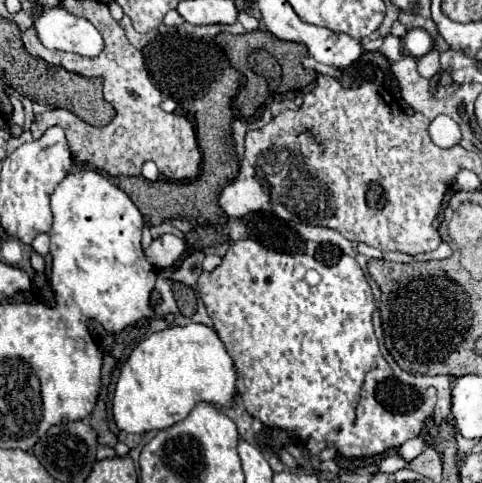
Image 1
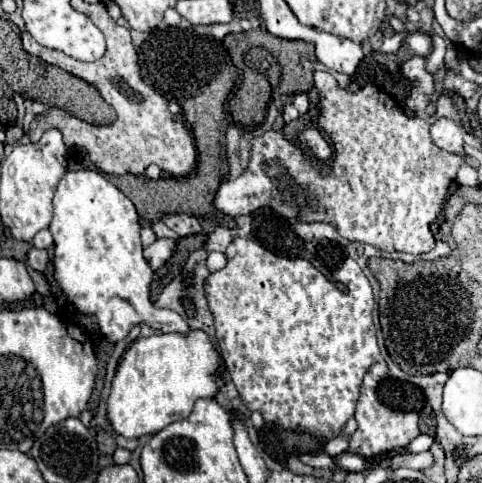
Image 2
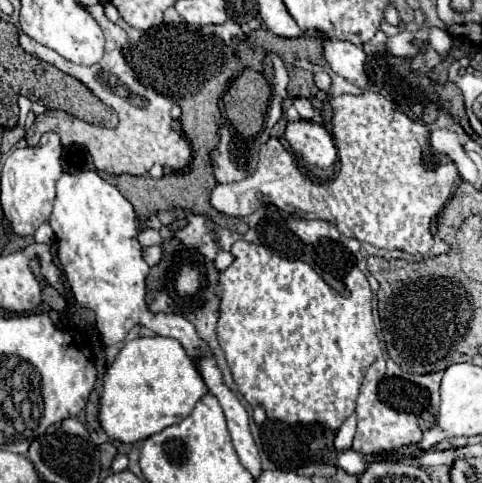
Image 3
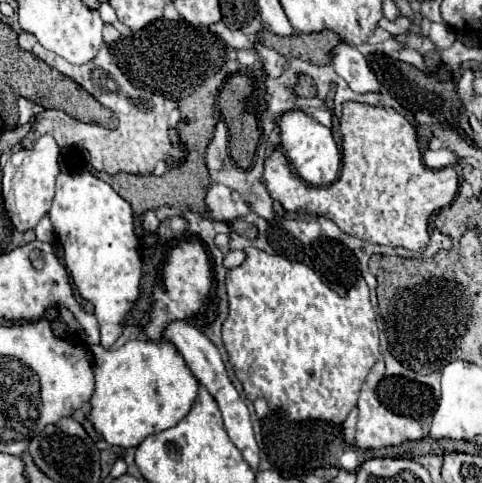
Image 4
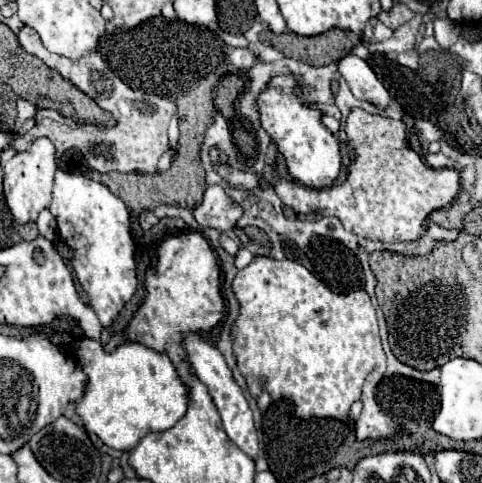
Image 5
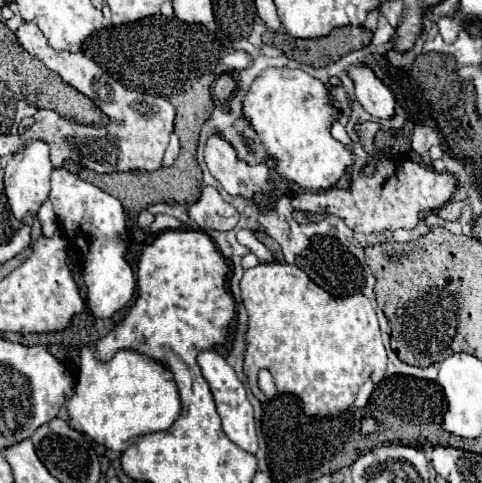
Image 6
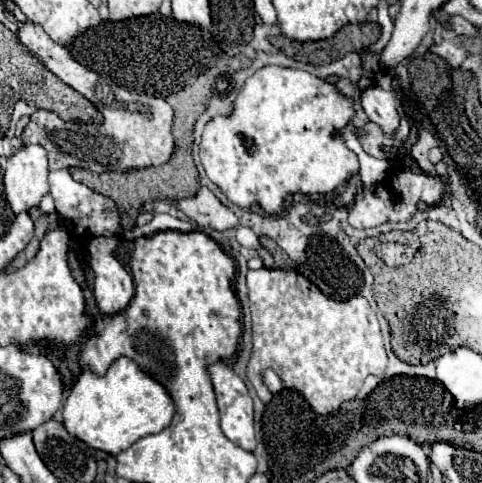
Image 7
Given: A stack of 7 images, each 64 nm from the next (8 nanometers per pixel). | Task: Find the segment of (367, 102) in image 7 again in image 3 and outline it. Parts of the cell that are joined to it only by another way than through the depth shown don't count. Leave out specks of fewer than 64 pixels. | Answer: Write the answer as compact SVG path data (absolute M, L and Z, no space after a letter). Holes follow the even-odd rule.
M326 40L324 42L324 58L328 60L328 66L350 80L350 84L358 88L366 88L370 84L370 78L364 70L364 52L362 48L354 46L352 42L342 42L342 40Z

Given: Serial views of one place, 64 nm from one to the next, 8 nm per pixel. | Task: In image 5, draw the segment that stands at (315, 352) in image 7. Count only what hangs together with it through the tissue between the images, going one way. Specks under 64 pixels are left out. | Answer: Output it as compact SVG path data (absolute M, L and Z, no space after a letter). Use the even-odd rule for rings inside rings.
M256 256L252 260L250 266L242 268L238 272L238 276L234 278L234 294L240 302L240 316L236 320L236 328L234 328L234 354L236 354L236 360L238 360L238 368L240 372L244 374L246 378L246 384L248 384L248 390L254 398L260 396L260 388L266 386L272 400L278 400L278 398L290 398L294 404L296 404L296 416L300 418L346 418L348 412L350 412L350 406L360 398L362 394L362 402L364 402L364 408L362 408L362 414L356 422L356 436L358 440L366 440L366 438L388 438L388 436L394 436L398 432L398 426L390 420L388 414L384 414L374 398L374 390L376 390L378 384L384 379L386 373L386 354L382 350L382 344L380 344L380 334L378 334L378 322L376 322L376 310L370 302L370 296L366 292L350 292L348 296L340 296L340 294L334 294L330 292L324 284L320 284L320 280L316 280L302 264L294 262L294 260L276 260L276 258L270 258L270 256ZM382 362L385 362L383 365ZM382 364L382 365L378 365ZM367 376L367 377L366 377ZM260 378L266 378L266 384L262 384ZM366 380L366 384L364 384ZM362 384L364 384L364 390L362 390Z

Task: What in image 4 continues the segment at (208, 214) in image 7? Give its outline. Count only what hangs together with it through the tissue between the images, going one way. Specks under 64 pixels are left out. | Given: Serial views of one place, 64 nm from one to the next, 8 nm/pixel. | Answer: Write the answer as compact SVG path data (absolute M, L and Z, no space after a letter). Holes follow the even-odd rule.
M212 184L208 188L206 206L208 206L208 212L202 214L202 218L212 220L212 222L222 222L228 226L232 220L246 216L250 210L238 192L226 188L222 184Z

